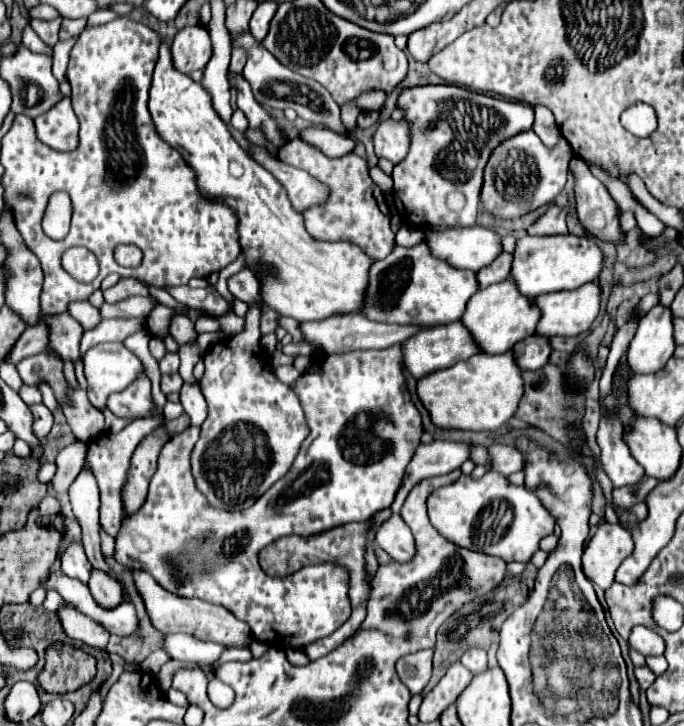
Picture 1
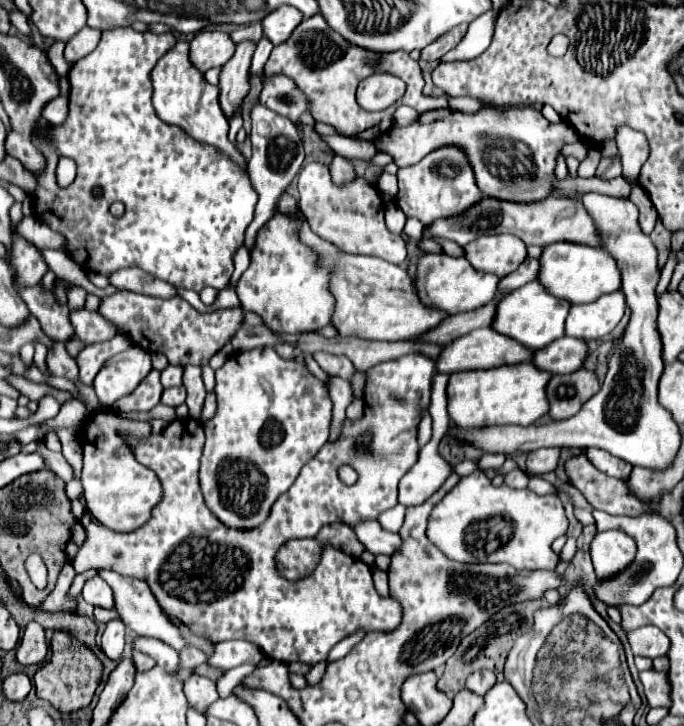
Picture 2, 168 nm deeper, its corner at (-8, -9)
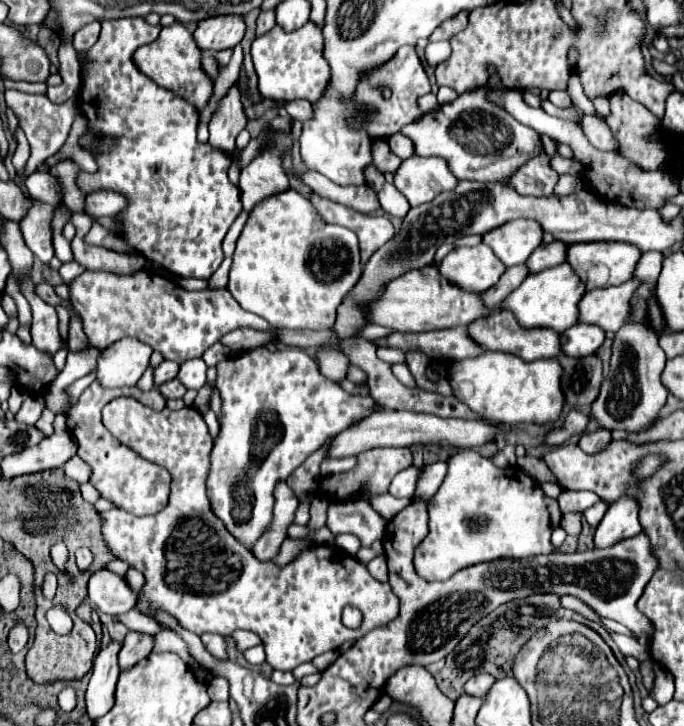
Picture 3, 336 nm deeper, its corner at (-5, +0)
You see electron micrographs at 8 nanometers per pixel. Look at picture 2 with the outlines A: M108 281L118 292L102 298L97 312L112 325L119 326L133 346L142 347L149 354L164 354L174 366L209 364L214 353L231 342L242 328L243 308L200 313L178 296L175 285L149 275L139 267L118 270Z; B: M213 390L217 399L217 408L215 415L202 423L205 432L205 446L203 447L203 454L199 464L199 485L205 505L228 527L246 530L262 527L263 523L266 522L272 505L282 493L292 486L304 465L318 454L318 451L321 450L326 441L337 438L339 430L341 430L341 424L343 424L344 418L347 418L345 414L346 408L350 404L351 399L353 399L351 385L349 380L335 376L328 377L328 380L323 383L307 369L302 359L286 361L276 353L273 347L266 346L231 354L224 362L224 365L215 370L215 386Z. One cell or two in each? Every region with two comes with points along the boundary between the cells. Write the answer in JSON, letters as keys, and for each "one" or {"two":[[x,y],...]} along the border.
{"A":{"two":[[118,290],[131,290],[161,298],[177,296]]},"B":{"two":[[325,383],[324,385],[332,404],[332,416],[328,434],[330,438]]}}

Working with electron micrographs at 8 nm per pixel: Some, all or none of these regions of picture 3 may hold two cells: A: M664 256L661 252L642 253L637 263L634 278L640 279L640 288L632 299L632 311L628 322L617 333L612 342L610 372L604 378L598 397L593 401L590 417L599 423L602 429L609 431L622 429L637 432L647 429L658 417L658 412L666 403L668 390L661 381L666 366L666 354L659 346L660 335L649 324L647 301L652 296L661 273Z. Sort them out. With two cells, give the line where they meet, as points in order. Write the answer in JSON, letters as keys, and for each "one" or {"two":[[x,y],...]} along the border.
{"A":"one"}

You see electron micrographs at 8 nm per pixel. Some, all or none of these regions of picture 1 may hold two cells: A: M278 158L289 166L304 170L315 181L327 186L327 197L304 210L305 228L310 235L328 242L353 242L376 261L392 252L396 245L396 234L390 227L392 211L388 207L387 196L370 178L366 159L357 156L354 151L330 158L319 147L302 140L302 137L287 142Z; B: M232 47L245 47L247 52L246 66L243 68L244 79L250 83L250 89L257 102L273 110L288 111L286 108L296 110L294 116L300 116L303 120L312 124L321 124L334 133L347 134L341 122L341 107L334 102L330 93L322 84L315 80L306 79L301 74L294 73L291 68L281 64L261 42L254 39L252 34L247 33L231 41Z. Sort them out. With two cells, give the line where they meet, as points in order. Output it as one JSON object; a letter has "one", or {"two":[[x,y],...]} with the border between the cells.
{"A":"one","B":"one"}

